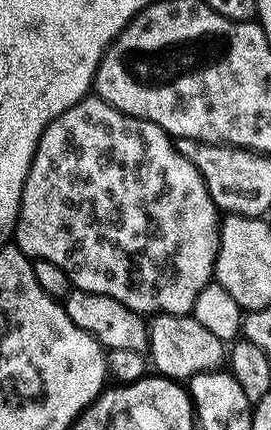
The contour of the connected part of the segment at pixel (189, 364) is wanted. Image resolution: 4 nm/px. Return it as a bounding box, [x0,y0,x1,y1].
[148,314,226,380]

